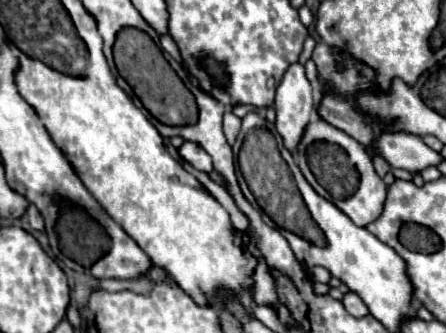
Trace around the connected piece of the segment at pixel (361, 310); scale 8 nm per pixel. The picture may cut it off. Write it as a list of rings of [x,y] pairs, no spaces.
[[[346,293],[344,295],[344,307],[346,307],[346,311],[350,313],[350,315],[354,315],[354,317],[366,317],[368,315],[368,307],[364,305],[364,301],[356,295],[356,293]]]

